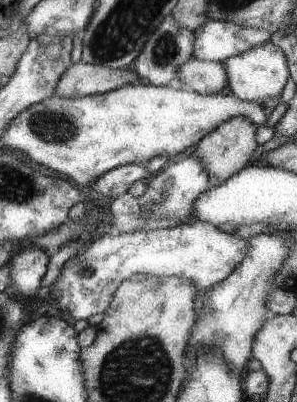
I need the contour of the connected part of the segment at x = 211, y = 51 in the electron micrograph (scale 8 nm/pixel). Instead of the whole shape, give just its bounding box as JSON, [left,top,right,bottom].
[193,20,273,63]

